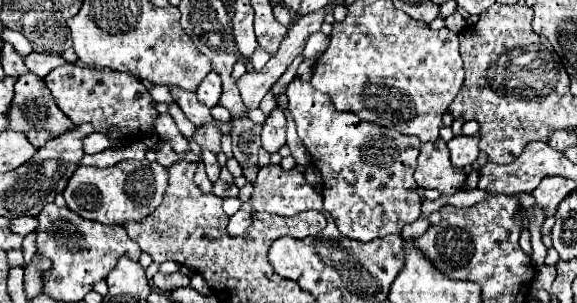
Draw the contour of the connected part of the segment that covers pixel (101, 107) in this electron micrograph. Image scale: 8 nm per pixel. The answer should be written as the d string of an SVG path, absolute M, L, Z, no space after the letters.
M64 64L54 68L46 78L46 86L50 88L58 108L74 122L74 124L92 124L98 132L106 132L114 144L126 146L128 142L150 134L154 122L158 120L156 104L142 84L142 80L118 72L118 70L94 70L78 64Z

